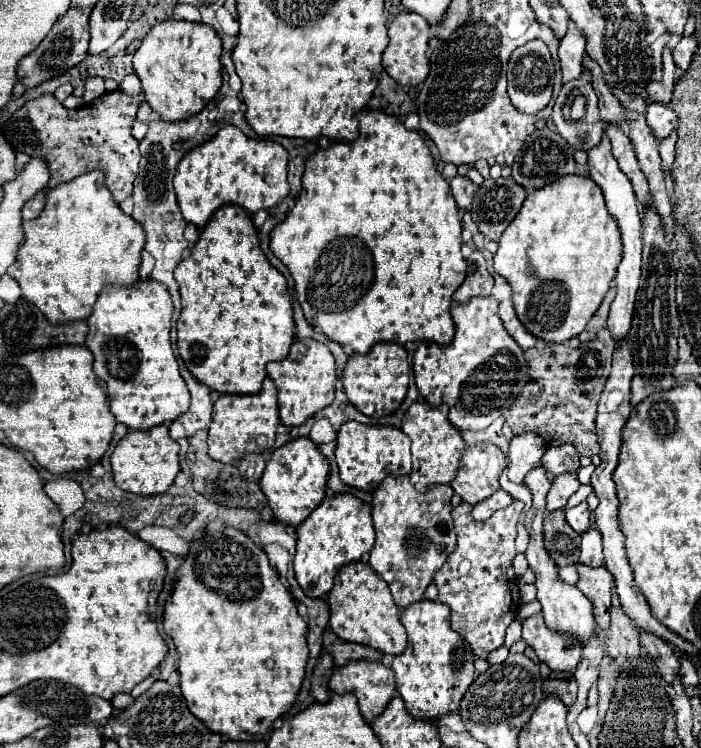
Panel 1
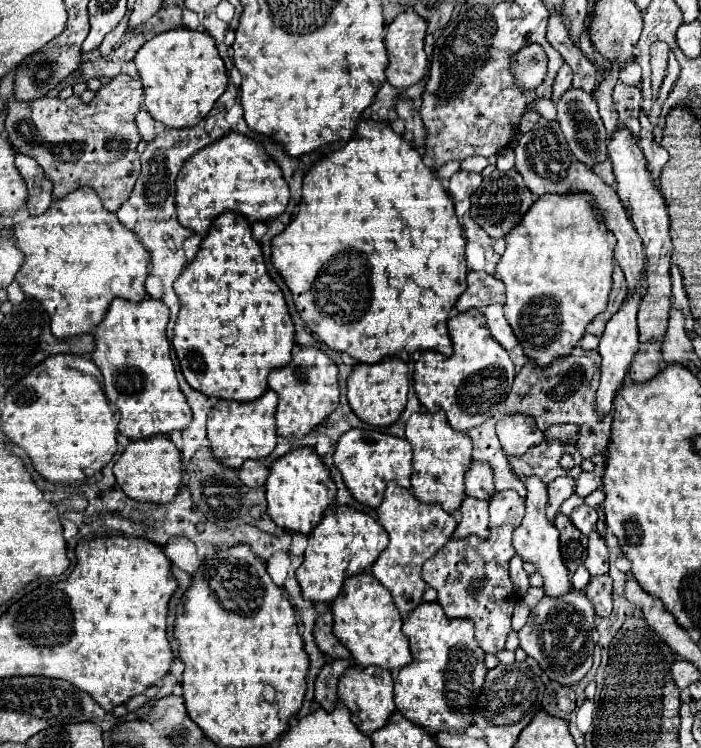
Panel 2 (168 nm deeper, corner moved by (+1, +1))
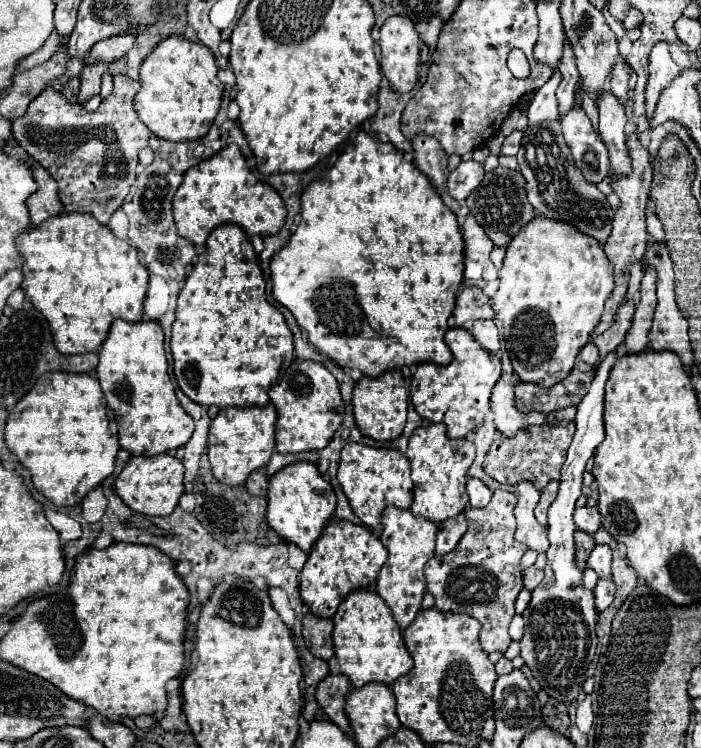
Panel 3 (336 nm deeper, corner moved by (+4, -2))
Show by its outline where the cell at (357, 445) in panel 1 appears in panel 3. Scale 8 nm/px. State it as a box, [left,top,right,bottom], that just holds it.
[338,442,412,532]

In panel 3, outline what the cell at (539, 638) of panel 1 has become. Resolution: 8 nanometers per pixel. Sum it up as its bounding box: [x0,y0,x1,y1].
[520,352,616,704]

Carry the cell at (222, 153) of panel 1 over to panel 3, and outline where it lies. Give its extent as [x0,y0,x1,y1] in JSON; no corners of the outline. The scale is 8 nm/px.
[174,144,286,246]

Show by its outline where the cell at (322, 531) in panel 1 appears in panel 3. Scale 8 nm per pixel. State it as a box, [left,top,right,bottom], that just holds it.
[300,518,388,618]

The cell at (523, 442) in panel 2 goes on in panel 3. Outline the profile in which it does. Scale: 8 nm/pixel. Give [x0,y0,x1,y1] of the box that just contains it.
[490,350,546,436]

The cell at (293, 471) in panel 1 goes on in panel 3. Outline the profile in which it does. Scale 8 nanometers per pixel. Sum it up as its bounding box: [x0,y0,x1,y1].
[268,462,336,552]

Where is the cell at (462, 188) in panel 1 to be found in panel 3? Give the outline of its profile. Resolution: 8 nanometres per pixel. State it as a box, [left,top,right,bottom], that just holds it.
[446,160,484,202]

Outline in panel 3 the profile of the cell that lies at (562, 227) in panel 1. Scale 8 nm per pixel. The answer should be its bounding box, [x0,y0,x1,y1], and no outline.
[490,216,612,388]

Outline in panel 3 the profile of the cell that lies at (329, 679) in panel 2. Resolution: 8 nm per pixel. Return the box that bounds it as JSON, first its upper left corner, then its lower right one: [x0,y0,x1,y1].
[316,674,352,732]

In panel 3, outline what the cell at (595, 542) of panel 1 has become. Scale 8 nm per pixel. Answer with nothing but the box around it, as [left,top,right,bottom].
[588,544,612,578]

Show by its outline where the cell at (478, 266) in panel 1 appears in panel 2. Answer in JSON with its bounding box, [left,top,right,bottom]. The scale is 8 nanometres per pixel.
[455,271,505,311]

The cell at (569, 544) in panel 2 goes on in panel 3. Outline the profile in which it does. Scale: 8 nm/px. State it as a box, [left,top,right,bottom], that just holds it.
[574,530,596,570]

